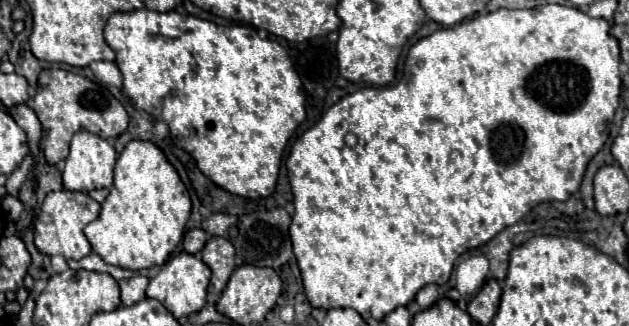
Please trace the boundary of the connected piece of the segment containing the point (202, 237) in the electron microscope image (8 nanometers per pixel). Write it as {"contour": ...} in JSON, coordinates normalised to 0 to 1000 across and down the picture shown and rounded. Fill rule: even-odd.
{"contour":[[[299,706],[293,718],[293,742],[289,748],[293,748],[293,767],[299,779],[315,779],[324,761],[328,736],[331,736],[331,718],[324,706]]]}

